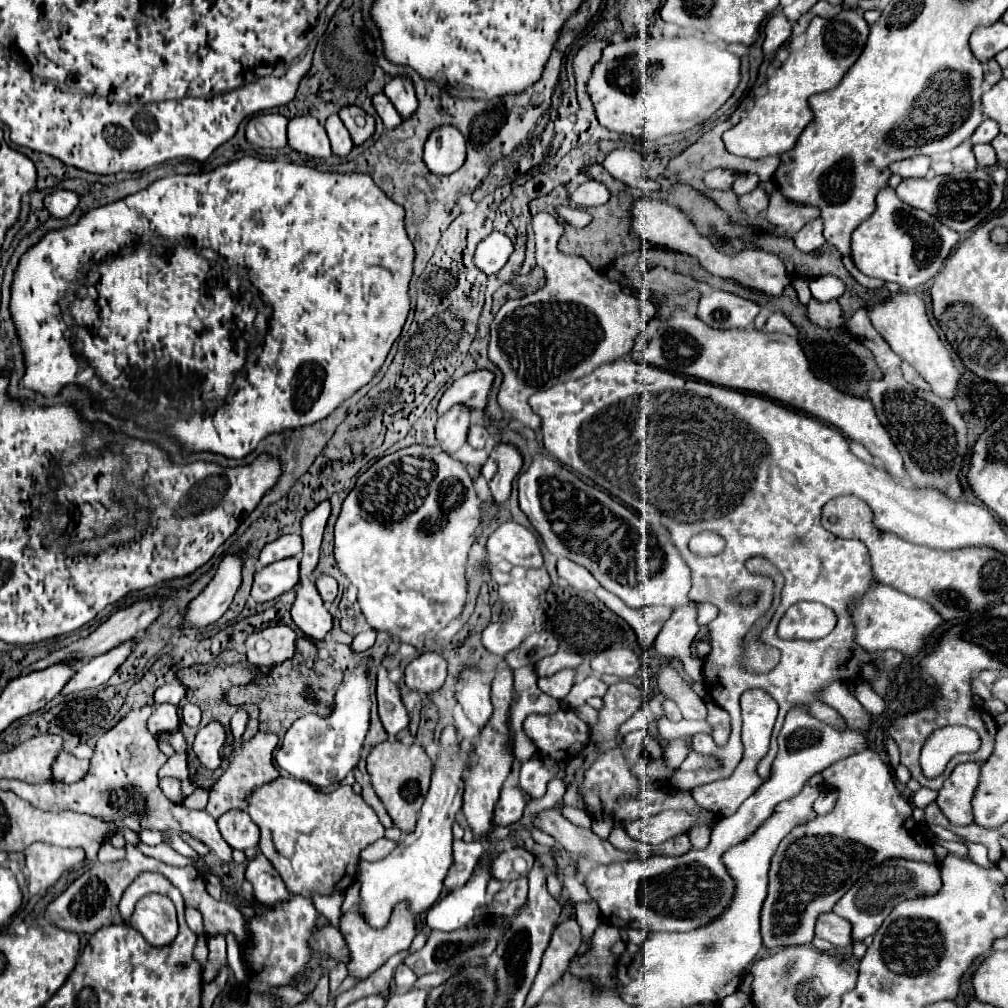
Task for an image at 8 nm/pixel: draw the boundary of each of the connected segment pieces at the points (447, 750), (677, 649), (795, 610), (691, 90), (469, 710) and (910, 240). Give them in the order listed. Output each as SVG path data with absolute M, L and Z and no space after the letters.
M447 724L439 736L439 752L437 752L437 758L435 758L435 766L433 766L433 776L431 776L431 786L429 786L429 792L425 796L425 804L421 806L419 810L419 816L417 816L417 828L413 834L407 834L407 840L399 842L397 848L385 856L383 860L377 860L377 862L365 862L361 860L359 862L359 870L357 870L357 880L361 882L361 890L359 890L359 904L357 904L357 910L359 914L367 920L367 924L371 928L385 928L389 924L389 918L395 910L397 904L401 902L407 902L407 908L415 914L421 914L423 910L431 908L441 890L443 890L443 880L447 876L447 870L451 868L453 864L453 822L455 822L455 816L459 814L461 806L463 806L463 790L465 790L465 776L467 772L467 756L463 754L461 746L459 746L459 736L457 736L457 728L453 724Z
M693 606L673 610L671 618L661 628L661 632L653 644L655 652L663 658L677 658L681 662L687 660L691 656L691 650L689 650L691 642L699 630L695 616L697 616L697 612Z
M819 602L793 604L779 622L777 634L785 640L805 638L817 640L827 636L835 628L835 612Z
M657 36L651 40L629 38L621 44L609 44L603 50L599 64L593 68L587 88L595 104L595 114L601 126L619 134L629 134L639 138L645 136L647 140L659 140L663 136L679 134L679 132L691 130L697 124L703 124L729 100L739 80L741 80L739 58L731 54L729 50L723 50L711 42L703 42L701 38L695 38L695 36L687 36L687 38Z
M465 668L459 678L467 680L467 682L455 694L455 698L463 706L465 716L477 728L483 728L487 724L489 716L493 714L493 704L489 698L489 686L481 680L481 672L477 668Z
M887 186L877 194L877 210L853 232L851 254L855 266L863 274L885 282L897 282L899 286L913 290L941 270L945 258L957 242L957 232L945 228L945 224L925 210L917 210L901 202L895 190Z

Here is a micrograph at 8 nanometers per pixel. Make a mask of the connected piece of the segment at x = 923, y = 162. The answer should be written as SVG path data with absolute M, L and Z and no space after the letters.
M913 156L913 158L905 158L891 164L891 170L901 178L923 178L929 166L931 166L931 160L927 156Z

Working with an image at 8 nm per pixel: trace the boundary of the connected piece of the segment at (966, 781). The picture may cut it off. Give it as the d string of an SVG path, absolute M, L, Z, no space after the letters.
M979 762L959 764L939 790L937 806L955 826L967 826L973 822L971 798L979 782L979 768Z

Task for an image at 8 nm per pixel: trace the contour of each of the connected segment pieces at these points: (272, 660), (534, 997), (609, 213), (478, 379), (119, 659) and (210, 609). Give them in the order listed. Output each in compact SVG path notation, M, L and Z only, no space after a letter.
M271 626L259 632L253 632L245 642L247 660L253 666L273 668L285 660L291 660L295 654L297 634L289 626Z
M570 917L555 927L549 948L543 954L543 962L533 982L533 988L527 996L527 1006L537 1004L543 992L551 984L555 984L557 978L561 978L561 974L569 968L575 952L582 944L581 939L580 926L576 918Z
M595 168L595 178L605 182L611 190L611 200L605 206L597 206L597 208L589 208L589 214L593 216L591 224L585 228L575 228L571 224L565 224L565 234L561 238L561 252L565 254L577 254L583 256L595 270L605 270L607 266L613 264L613 260L617 260L619 256L627 254L627 252L635 252L639 248L643 248L641 238L631 238L631 226L629 226L629 202L631 202L631 192L627 186L619 184L617 180L613 180L611 176L607 176L605 172L597 172L599 168Z
M473 370L451 384L451 388L441 396L437 412L445 414L453 404L467 404L471 410L483 410L495 374L491 370Z
M127 642L127 644L121 644L113 650L109 650L107 654L101 654L85 664L79 664L75 668L75 674L69 678L69 682L61 690L61 696L105 684L109 680L109 676L113 676L113 672L125 662L125 658L131 654L131 650L133 650L133 642Z
M237 556L223 558L213 580L205 586L205 590L197 598L189 602L183 614L183 624L179 628L199 630L209 624L215 624L233 602L239 584L241 584L241 558L239 560Z

